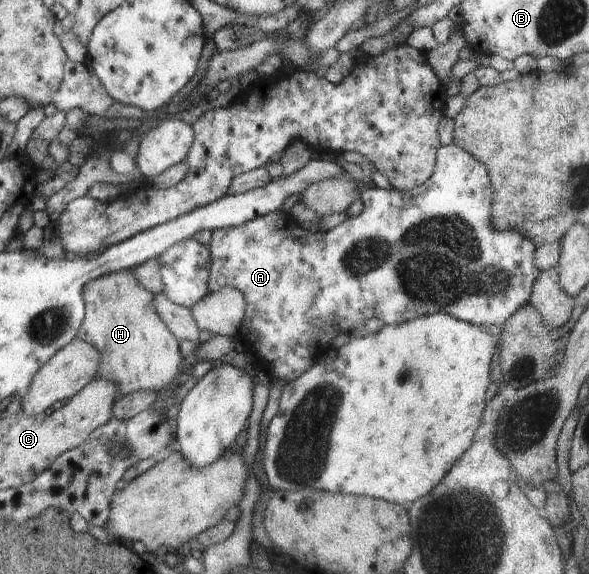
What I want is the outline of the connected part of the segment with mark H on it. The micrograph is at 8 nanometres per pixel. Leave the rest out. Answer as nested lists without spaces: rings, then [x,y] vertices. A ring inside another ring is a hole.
[[[119,270],[114,272],[107,272],[91,281],[88,281],[83,286],[83,293],[86,314],[84,315],[83,323],[79,328],[77,337],[80,340],[88,341],[92,343],[100,352],[101,352],[101,363],[100,363],[100,371],[99,376],[105,377],[108,380],[116,383],[116,386],[120,389],[120,397],[125,394],[136,392],[136,391],[154,391],[155,393],[159,393],[161,390],[164,390],[169,383],[171,383],[171,387],[174,386],[172,381],[175,381],[178,377],[178,373],[181,370],[181,360],[183,359],[181,352],[179,351],[179,346],[177,344],[178,339],[170,332],[170,329],[165,325],[165,322],[162,320],[162,317],[159,317],[159,314],[156,312],[154,308],[154,294],[150,291],[147,291],[138,281],[137,278],[133,275],[133,270]]]

